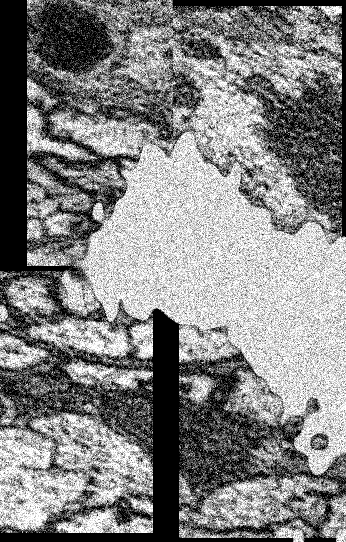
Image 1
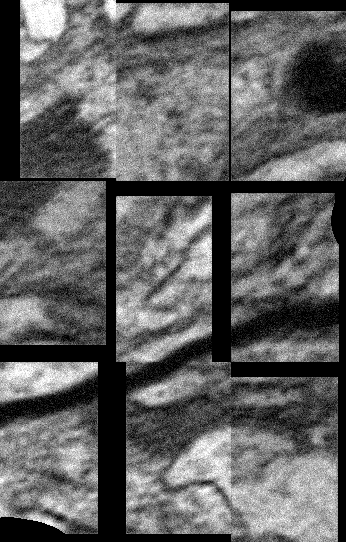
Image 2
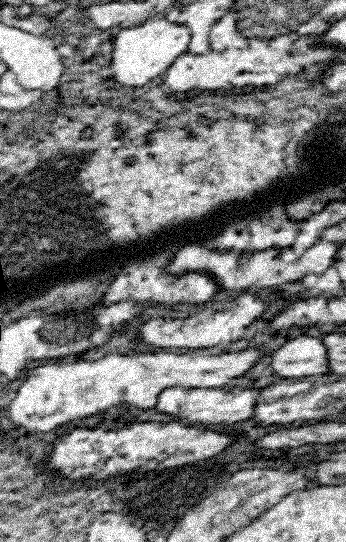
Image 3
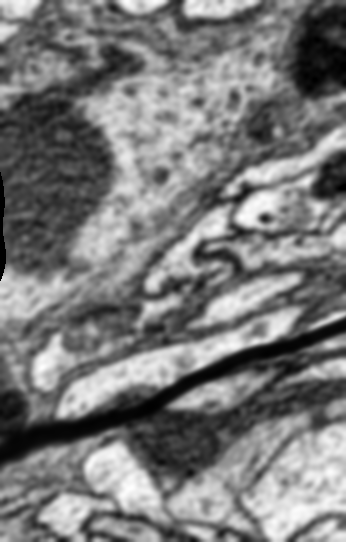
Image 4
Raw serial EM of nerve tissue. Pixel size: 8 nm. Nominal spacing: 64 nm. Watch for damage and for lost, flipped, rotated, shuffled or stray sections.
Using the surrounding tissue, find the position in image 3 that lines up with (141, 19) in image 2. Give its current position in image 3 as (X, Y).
(171, 80)

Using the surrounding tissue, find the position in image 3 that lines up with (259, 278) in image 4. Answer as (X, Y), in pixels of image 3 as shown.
(246, 299)

